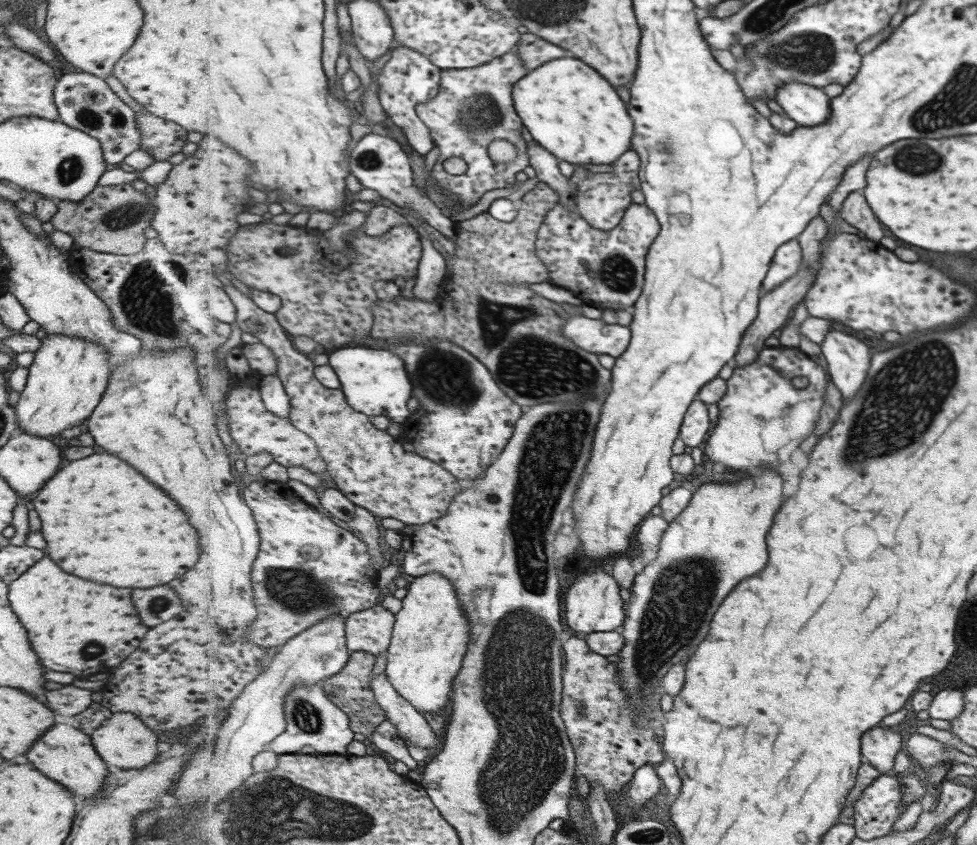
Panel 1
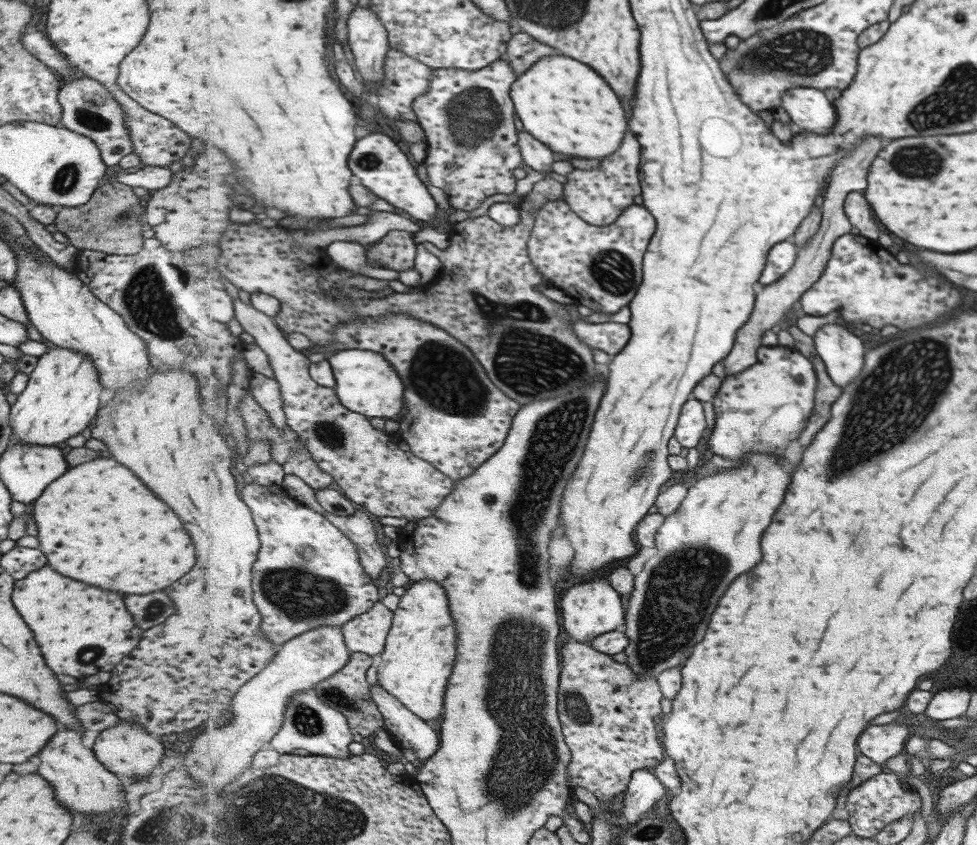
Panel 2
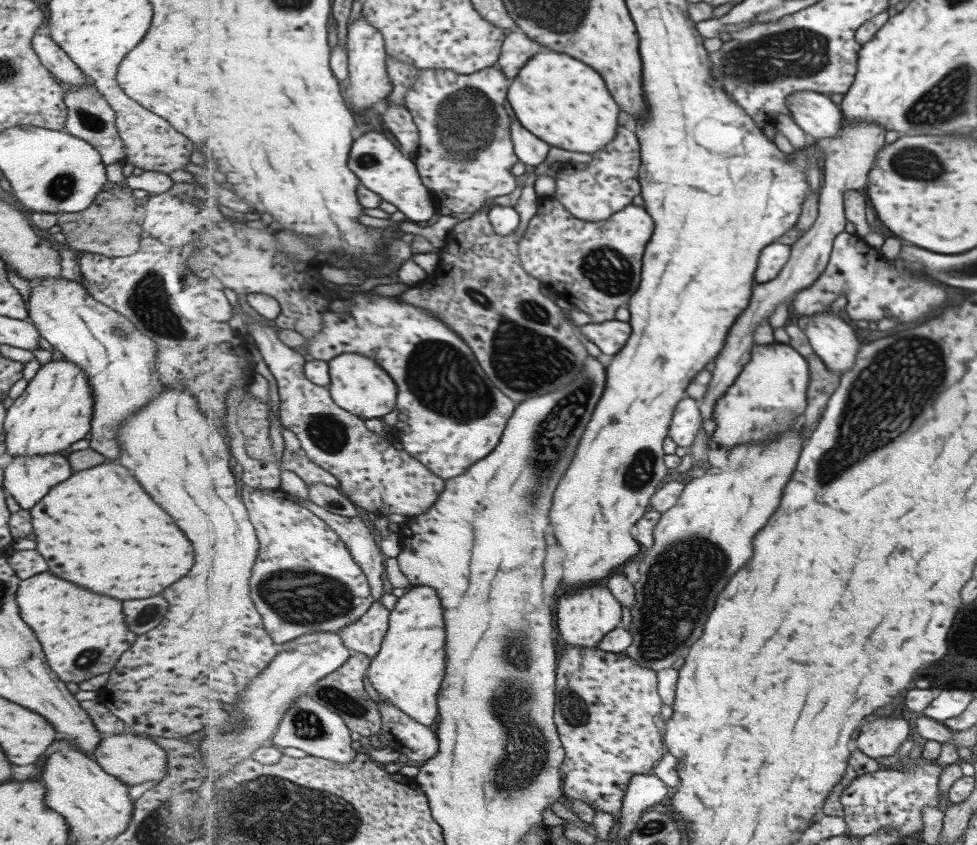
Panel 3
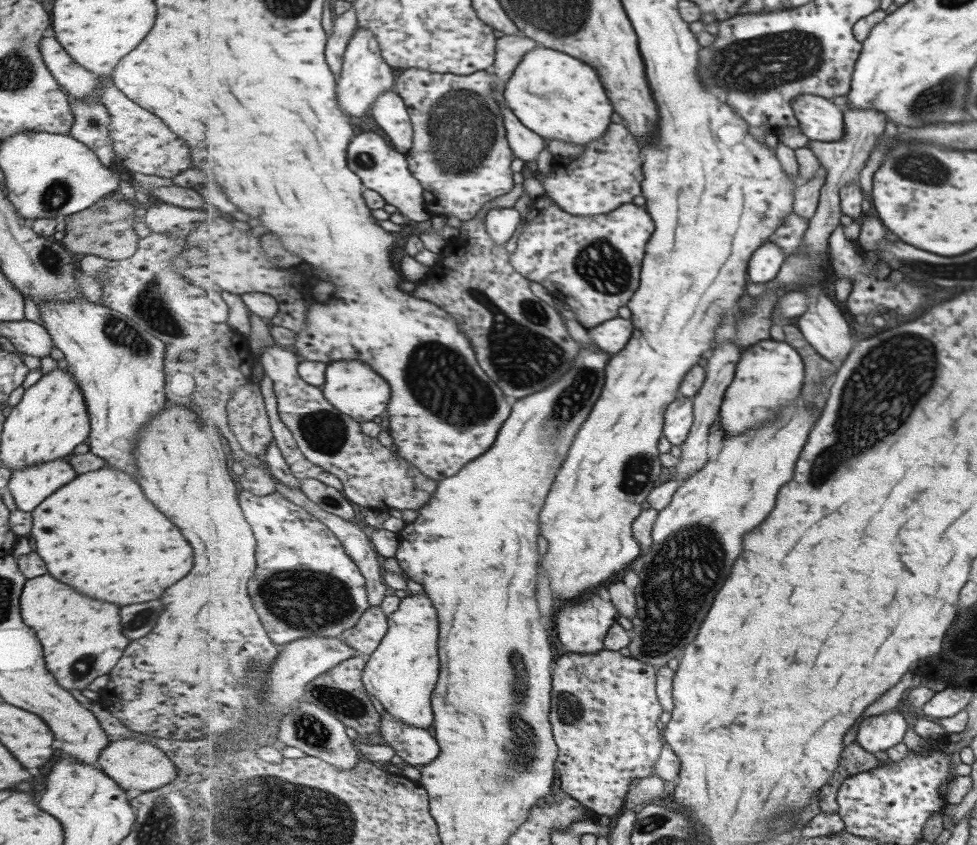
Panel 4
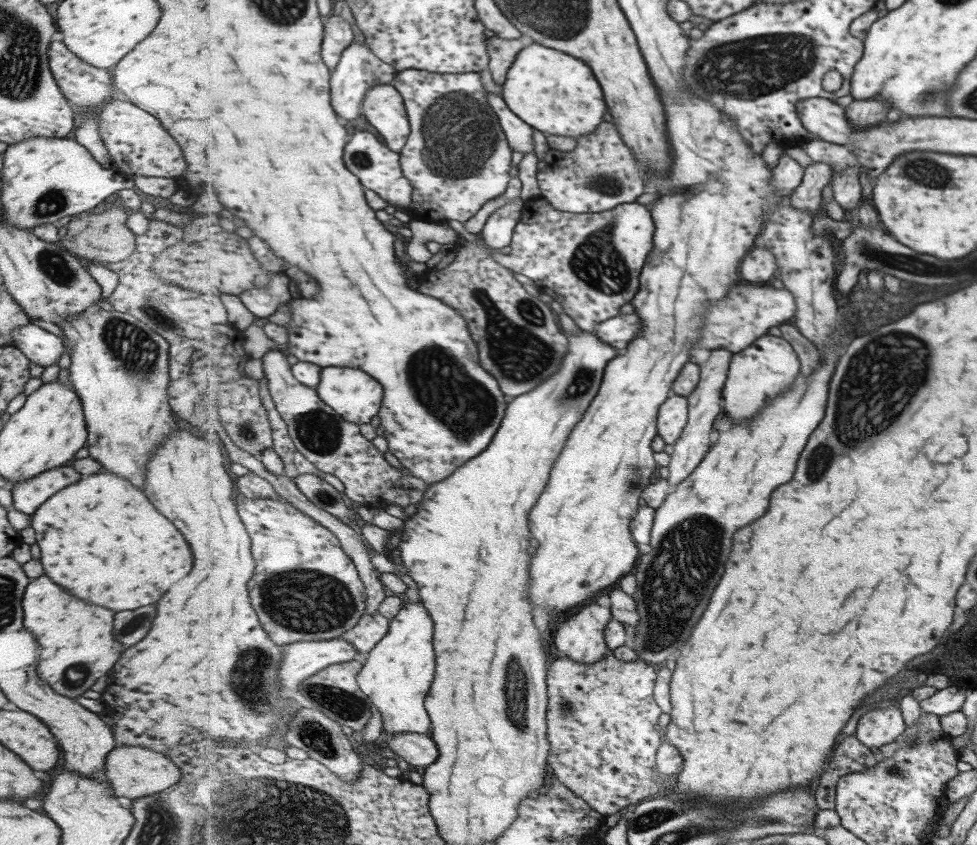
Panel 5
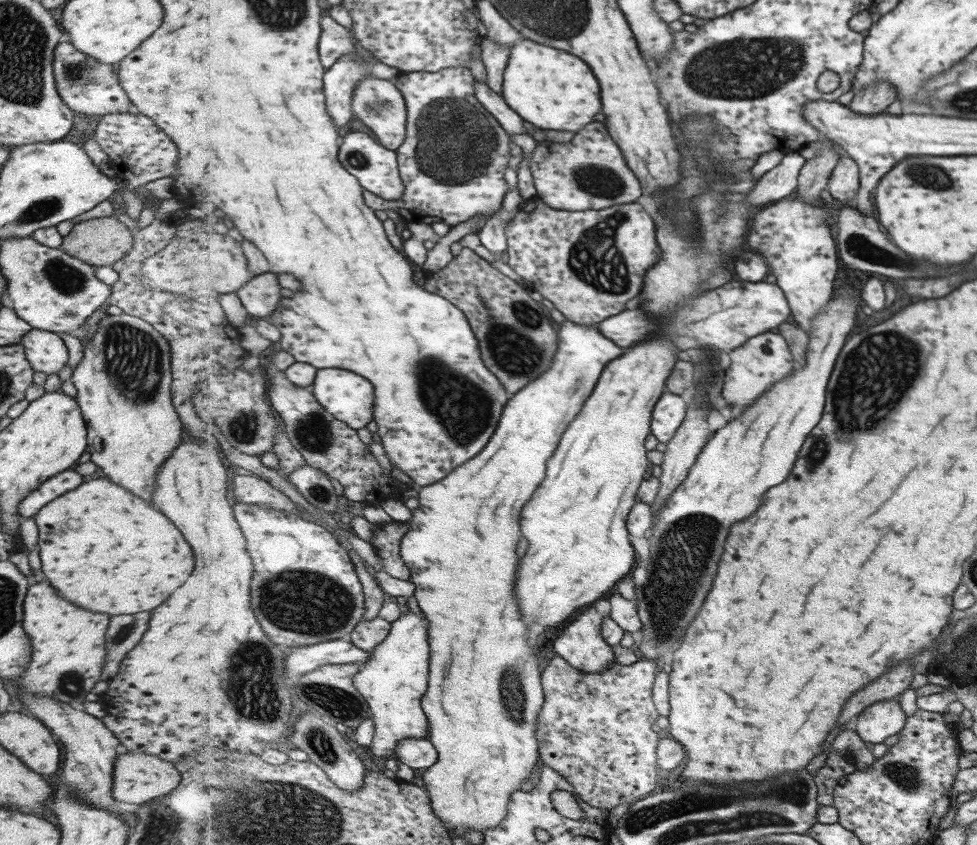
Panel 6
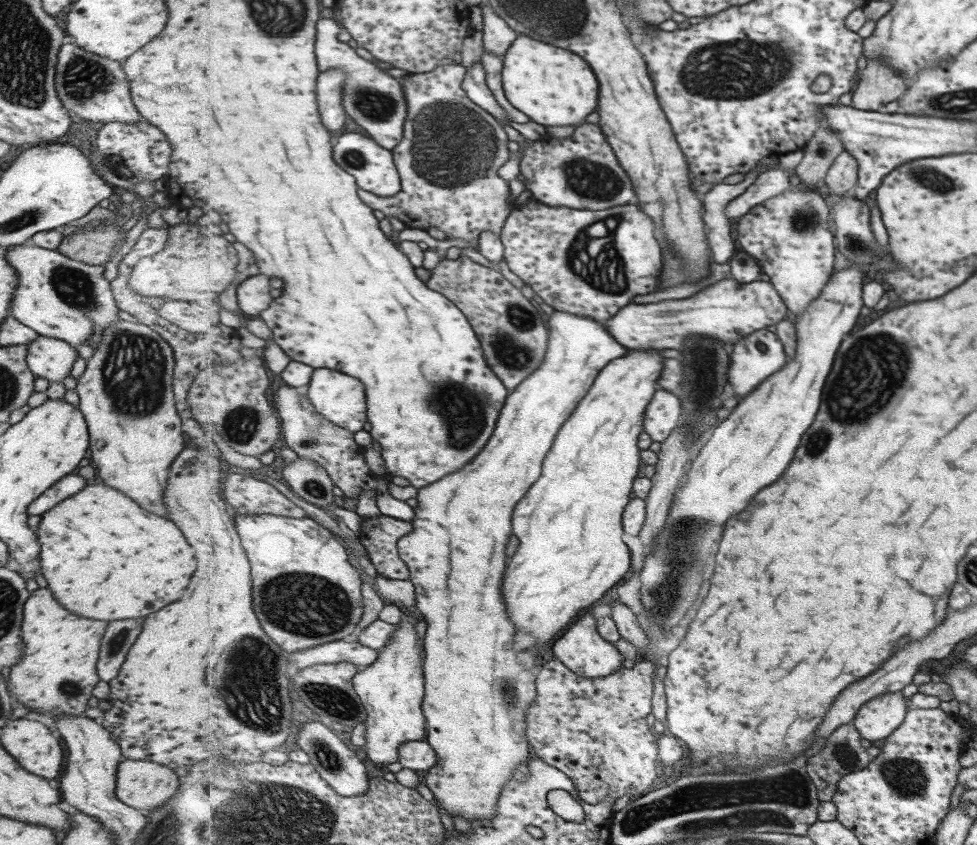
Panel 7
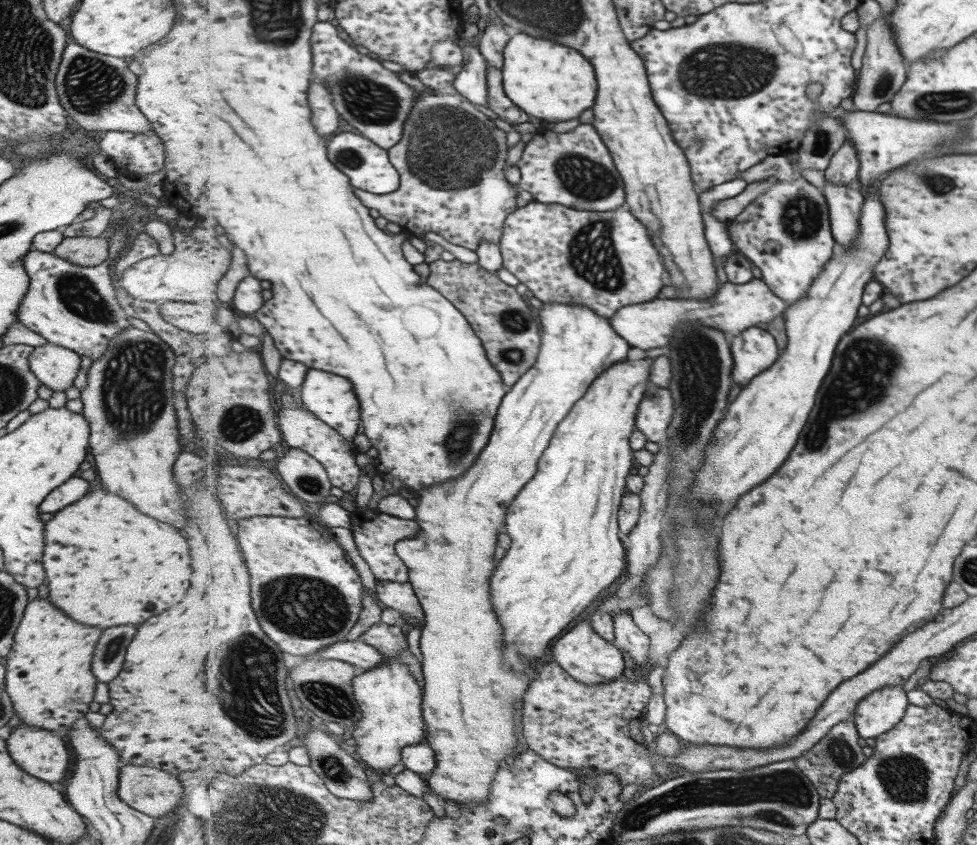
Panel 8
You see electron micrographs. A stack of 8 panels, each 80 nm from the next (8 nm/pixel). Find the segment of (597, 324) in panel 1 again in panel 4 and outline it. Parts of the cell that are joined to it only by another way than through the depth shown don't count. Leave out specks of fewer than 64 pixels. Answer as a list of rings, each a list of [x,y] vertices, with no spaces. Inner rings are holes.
[[[617,317],[588,329],[587,332],[592,343],[614,355],[628,345],[629,339],[634,333],[634,324],[632,319]]]

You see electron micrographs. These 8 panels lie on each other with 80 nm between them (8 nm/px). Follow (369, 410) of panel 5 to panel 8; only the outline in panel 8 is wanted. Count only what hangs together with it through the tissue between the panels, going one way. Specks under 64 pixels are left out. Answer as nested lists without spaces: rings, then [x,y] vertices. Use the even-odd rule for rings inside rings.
[[[309,369],[305,382],[300,388],[302,403],[307,410],[313,411],[323,422],[336,428],[345,438],[353,443],[357,433],[363,428],[361,424],[361,404],[355,394],[353,382],[341,375],[319,369]]]

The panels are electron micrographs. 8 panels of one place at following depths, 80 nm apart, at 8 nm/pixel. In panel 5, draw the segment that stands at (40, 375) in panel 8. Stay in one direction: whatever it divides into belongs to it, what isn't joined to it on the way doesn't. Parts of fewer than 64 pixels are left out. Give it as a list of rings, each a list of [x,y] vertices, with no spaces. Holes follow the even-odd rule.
[[[30,322],[11,330],[10,340],[12,340],[11,344],[17,347],[29,362],[35,362],[43,368],[57,363],[57,359],[65,351],[59,337]]]

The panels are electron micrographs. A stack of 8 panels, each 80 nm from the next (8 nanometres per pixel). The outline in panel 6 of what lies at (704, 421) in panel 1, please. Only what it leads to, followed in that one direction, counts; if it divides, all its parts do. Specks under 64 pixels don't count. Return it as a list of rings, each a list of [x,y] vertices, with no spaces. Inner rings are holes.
[[[665,392],[653,409],[651,434],[660,438],[660,442],[671,442],[687,420],[688,406],[681,395]]]

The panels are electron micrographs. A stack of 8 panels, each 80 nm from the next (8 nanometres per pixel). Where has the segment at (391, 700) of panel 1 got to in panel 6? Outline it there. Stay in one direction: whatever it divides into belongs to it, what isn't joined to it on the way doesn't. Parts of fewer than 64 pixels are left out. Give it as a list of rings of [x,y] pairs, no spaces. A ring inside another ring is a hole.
[[[406,738],[398,742],[397,759],[401,759],[411,768],[428,769],[438,761],[436,746],[426,738]]]

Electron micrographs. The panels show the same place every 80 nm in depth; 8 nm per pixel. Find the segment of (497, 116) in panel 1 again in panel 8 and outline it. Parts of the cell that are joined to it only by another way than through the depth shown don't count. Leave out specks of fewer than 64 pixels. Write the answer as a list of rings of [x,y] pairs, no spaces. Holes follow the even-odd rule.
[[[457,65],[455,68],[441,68],[437,66],[416,73],[421,79],[421,82],[427,86],[427,88],[430,88],[431,92],[429,92],[429,94],[427,94],[427,92],[420,92],[415,106],[412,108],[412,113],[405,123],[404,136],[392,149],[388,150],[391,162],[400,172],[400,189],[395,193],[379,195],[355,188],[355,196],[357,196],[359,200],[362,200],[365,203],[365,206],[374,208],[378,214],[384,217],[387,221],[397,223],[401,226],[404,232],[415,236],[417,234],[425,234],[426,232],[435,232],[453,245],[463,246],[476,252],[481,241],[491,241],[495,244],[501,242],[501,239],[504,236],[504,224],[507,217],[518,209],[517,196],[519,196],[521,190],[519,185],[509,182],[509,179],[506,177],[505,168],[506,162],[509,160],[510,151],[509,134],[496,128],[493,120],[491,120],[487,114],[483,114],[475,104],[473,104],[468,98],[465,98],[465,95],[462,95],[456,89],[456,84],[454,82],[456,82],[457,75],[459,74],[459,71],[462,70],[462,67],[462,65]]]

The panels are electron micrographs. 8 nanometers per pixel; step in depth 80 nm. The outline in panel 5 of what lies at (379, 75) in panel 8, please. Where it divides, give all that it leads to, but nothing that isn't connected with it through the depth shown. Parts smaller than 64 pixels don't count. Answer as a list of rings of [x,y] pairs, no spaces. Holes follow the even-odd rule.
[[[330,15],[325,27],[325,38],[322,56],[328,67],[333,71],[340,63],[344,51],[352,46],[355,34],[351,24],[342,16]],[[392,83],[379,84],[371,90],[362,114],[391,150],[400,153],[405,148],[412,125],[404,95]]]

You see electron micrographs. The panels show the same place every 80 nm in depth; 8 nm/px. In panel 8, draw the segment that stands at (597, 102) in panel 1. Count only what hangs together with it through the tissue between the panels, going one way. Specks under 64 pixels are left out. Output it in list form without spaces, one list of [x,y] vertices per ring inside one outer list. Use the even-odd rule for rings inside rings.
[[[514,31],[509,45],[505,47],[502,68],[504,89],[519,108],[540,119],[542,125],[546,122],[567,122],[594,107],[599,86],[593,68],[593,63],[572,47]]]

